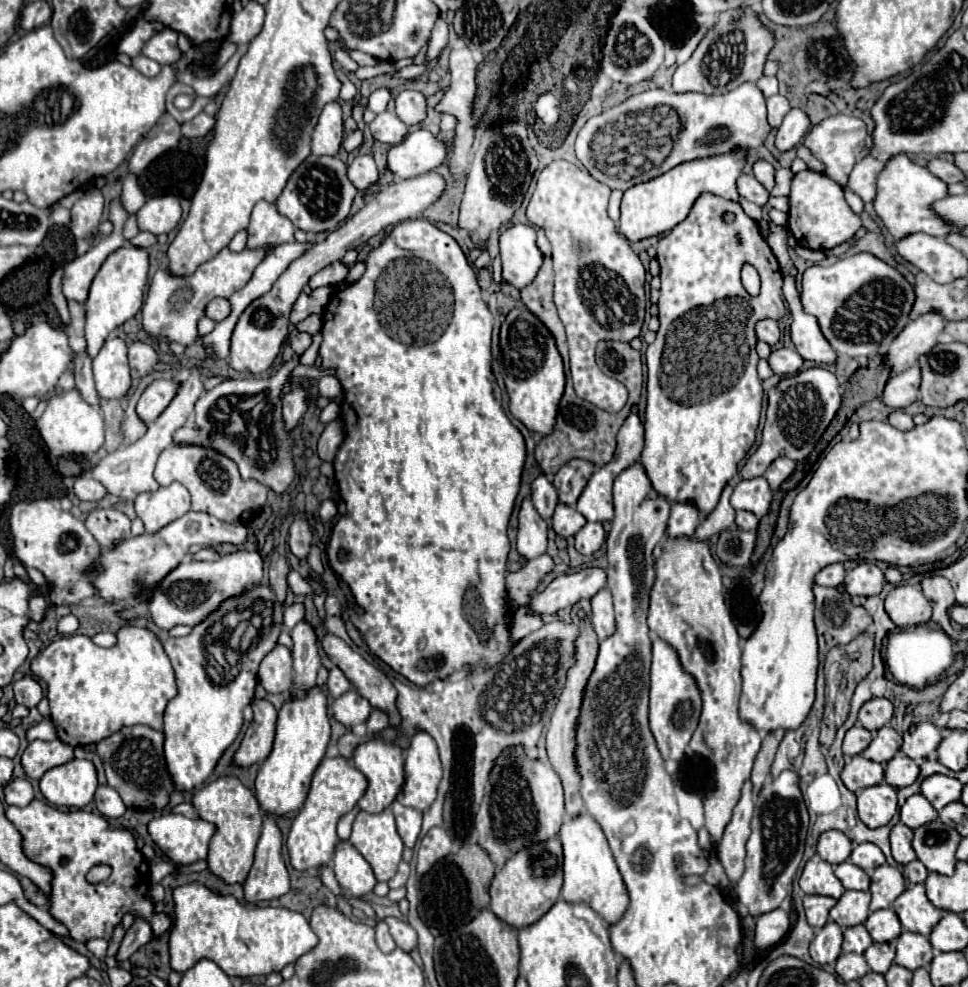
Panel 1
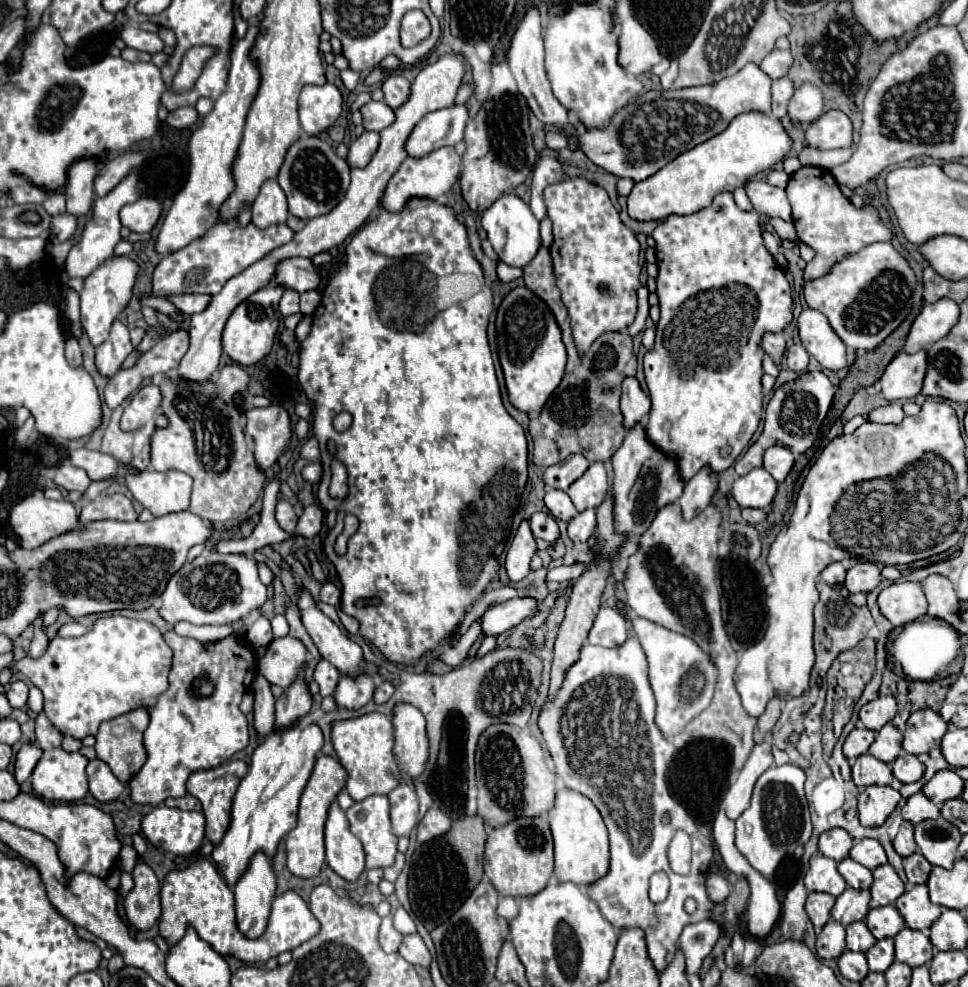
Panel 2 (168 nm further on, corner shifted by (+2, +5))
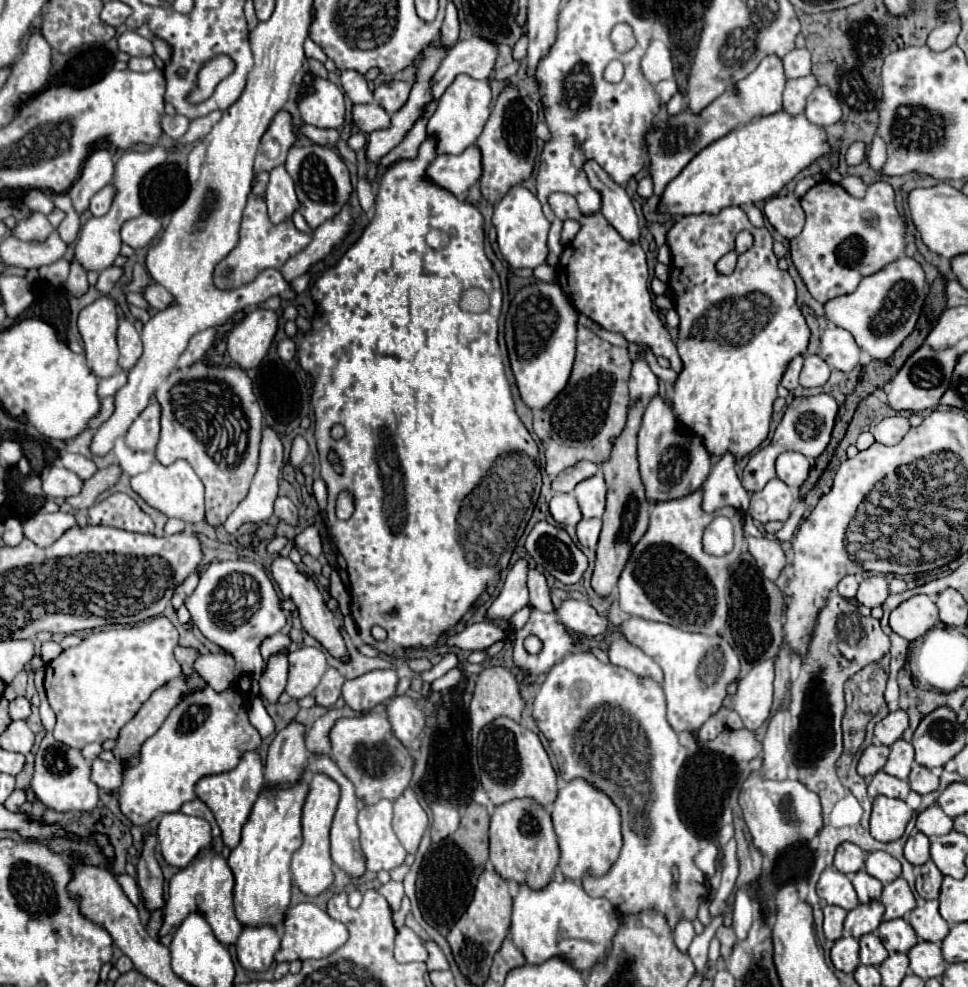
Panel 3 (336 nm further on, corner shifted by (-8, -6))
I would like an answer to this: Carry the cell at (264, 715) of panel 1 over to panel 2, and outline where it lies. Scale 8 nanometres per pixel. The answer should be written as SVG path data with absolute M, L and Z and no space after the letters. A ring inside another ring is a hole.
M257 674L251 688L255 692L253 726L259 736L265 736L275 728L275 698L271 694L271 684Z

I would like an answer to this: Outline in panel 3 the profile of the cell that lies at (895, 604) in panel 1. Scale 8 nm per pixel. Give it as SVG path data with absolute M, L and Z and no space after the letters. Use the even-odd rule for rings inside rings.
M915 595L891 613L889 627L903 639L915 641L935 627L937 621L937 605L927 595Z

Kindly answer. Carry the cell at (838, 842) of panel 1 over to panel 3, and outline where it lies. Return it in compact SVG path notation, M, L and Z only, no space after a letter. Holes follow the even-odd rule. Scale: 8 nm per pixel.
M843 843L837 847L833 864L830 867L837 867L837 871L841 871L845 875L853 875L863 869L865 857L867 857L867 853L861 847L857 847L853 843Z

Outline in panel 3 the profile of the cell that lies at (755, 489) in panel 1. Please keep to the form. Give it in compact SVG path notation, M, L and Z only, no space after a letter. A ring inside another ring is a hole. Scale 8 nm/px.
M773 479L765 485L763 491L751 495L751 505L747 513L759 523L787 521L791 515L793 501L795 499L791 489L781 479Z

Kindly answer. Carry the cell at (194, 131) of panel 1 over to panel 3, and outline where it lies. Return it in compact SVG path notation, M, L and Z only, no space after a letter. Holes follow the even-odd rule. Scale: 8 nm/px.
M163 115L161 117L161 129L171 139L179 139L189 129L189 119L183 115Z

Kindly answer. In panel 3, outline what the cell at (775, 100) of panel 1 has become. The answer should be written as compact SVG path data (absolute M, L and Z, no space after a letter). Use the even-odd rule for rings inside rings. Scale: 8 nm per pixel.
M813 75L809 77L799 77L793 81L787 81L785 91L783 91L783 109L791 115L799 115L805 109L807 97L813 93L817 87L817 79Z

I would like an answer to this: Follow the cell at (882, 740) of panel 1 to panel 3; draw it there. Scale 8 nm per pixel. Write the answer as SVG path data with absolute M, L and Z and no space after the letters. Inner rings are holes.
M899 739L891 745L891 755L889 755L889 761L885 765L885 773L893 775L893 777L899 777L899 779L907 779L909 777L909 771L911 771L911 763L913 763L913 745Z

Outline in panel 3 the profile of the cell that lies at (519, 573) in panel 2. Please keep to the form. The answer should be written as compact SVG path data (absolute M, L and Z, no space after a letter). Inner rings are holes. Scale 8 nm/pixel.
M519 559L511 571L507 573L505 585L499 593L499 597L493 601L493 605L487 609L485 617L491 621L503 619L507 621L509 617L513 617L513 613L517 613L519 609L523 609L525 605L529 605L529 591L527 591L527 561Z

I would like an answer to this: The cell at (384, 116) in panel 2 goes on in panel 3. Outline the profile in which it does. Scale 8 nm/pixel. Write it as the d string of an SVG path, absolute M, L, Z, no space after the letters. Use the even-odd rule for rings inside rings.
M365 103L365 105L353 105L353 123L363 133L371 133L377 129L389 127L389 113L381 109L377 103Z

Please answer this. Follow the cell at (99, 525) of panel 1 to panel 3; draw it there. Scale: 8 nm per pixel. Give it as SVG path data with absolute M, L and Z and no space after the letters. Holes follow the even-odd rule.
M111 493L103 501L89 507L89 525L109 525L133 533L153 533L153 519L127 493Z

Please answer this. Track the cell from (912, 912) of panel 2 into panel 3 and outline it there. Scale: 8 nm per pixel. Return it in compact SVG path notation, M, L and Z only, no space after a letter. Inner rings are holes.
M919 901L919 905L909 913L909 923L923 941L941 943L949 933L949 923L939 915L937 901Z

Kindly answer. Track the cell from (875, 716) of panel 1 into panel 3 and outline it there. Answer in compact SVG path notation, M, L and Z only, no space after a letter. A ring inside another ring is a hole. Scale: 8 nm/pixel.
M893 711L883 721L875 725L875 739L883 745L893 745L893 741L901 739L903 731L907 729L907 713L905 711Z

